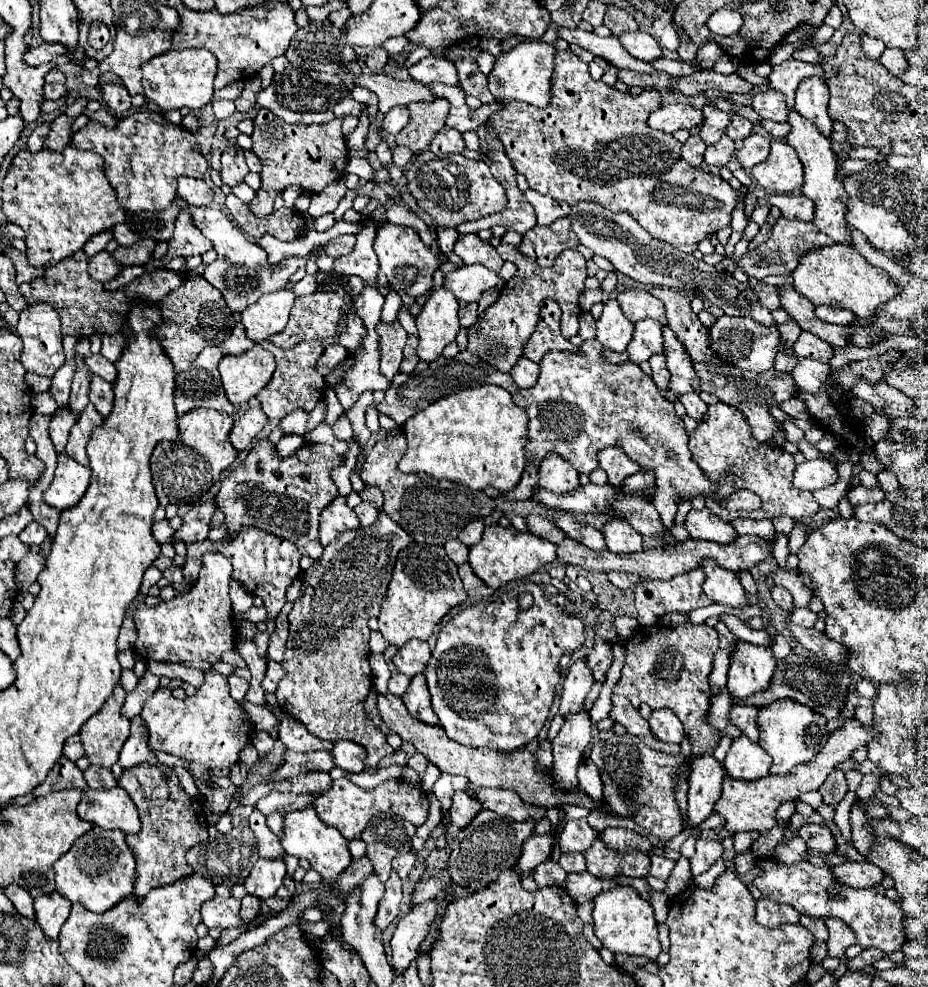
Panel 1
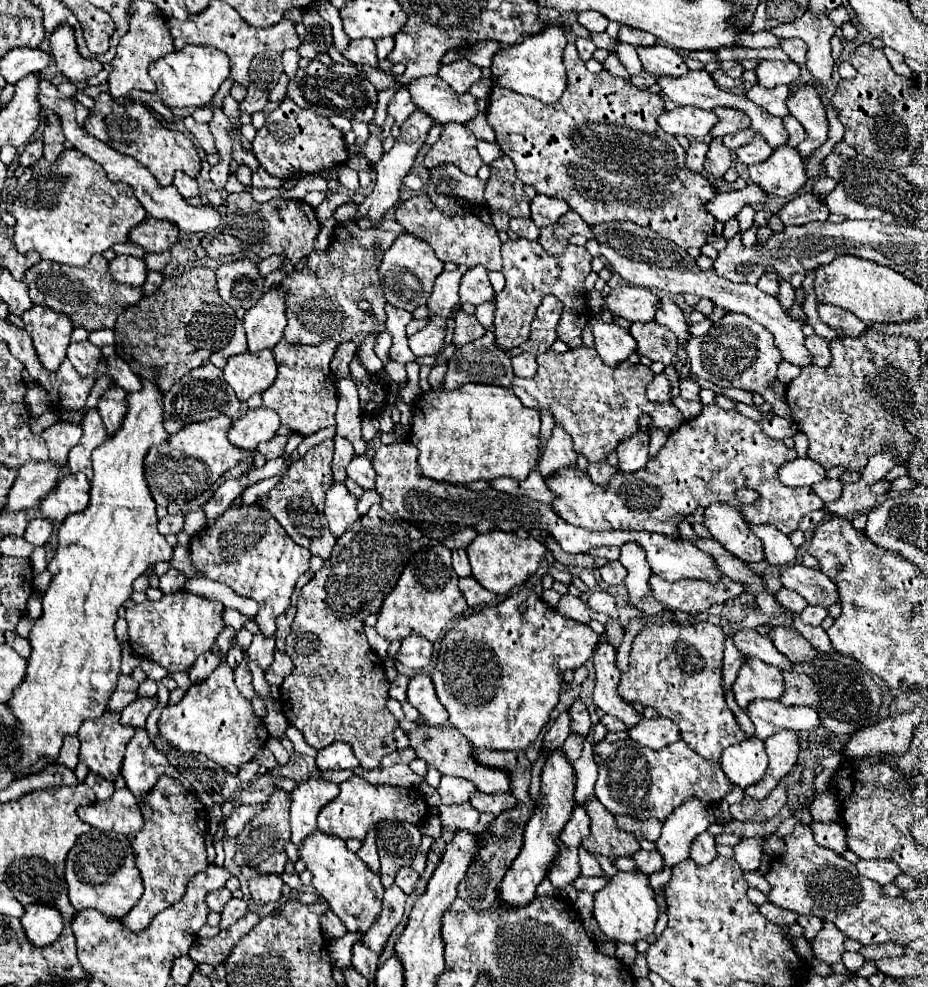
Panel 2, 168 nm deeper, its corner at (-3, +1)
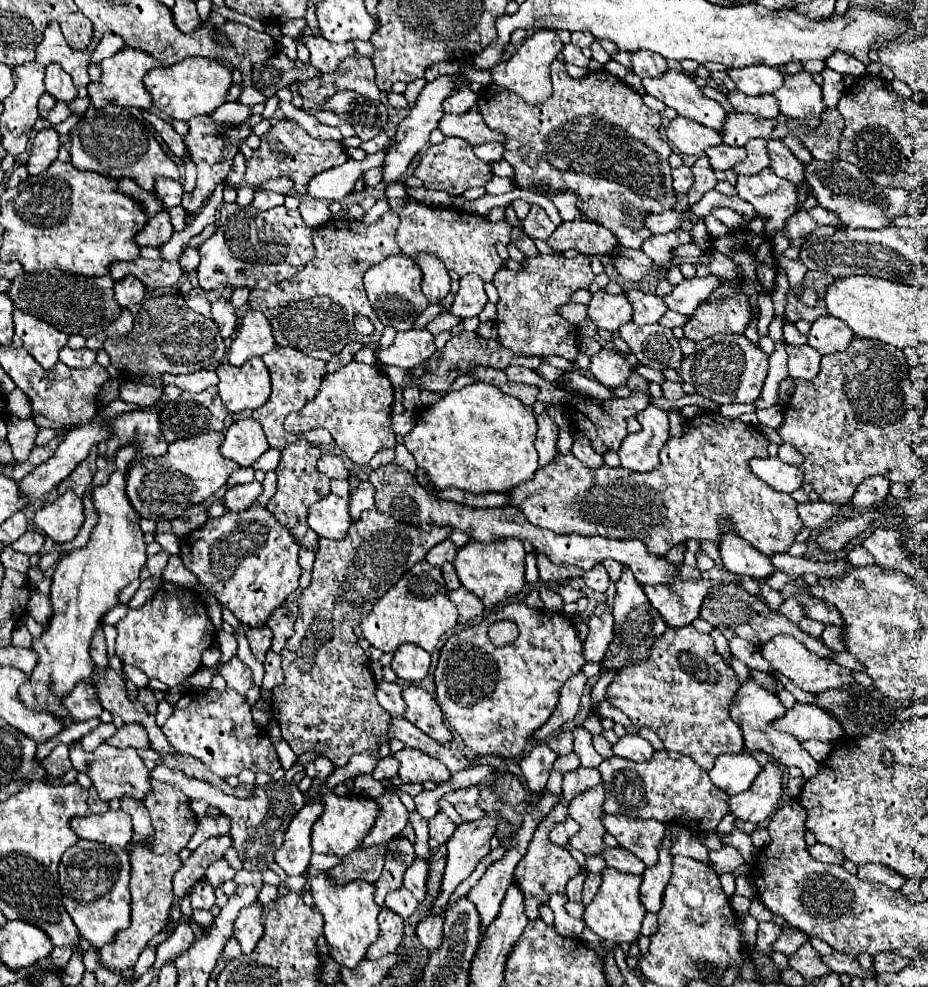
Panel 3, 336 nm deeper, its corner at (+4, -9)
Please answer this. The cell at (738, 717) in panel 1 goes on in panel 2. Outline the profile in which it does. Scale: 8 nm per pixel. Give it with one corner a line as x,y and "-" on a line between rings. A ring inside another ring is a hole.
755,700
749,704
747,714
755,724
755,736
761,740
779,730
813,732
821,726
819,714
811,706
785,706
779,700

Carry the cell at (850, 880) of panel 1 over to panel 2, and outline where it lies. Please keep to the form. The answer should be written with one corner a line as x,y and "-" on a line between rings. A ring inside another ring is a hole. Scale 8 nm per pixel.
859,860
857,870
861,876
871,878
881,886
893,882
901,874
899,866
893,860

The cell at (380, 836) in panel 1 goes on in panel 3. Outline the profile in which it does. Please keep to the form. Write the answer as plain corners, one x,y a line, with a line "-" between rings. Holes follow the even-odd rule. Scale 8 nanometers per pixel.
396,836
386,844
384,868
376,882
376,896
374,896
374,900
380,906
384,904
384,898
390,890
396,890
402,886
402,876
404,876
406,868
414,862
414,858
416,858
416,854
414,854
414,846
410,840

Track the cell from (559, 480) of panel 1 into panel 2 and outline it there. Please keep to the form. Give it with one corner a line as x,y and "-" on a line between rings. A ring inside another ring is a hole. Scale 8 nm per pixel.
555,424
553,432
551,432
551,438
547,440
545,448
543,448
543,454
541,454
541,460
537,464
539,472
543,476
549,476
561,468
569,468
573,466
577,460
577,452
573,450
573,440
571,436
565,432
563,426

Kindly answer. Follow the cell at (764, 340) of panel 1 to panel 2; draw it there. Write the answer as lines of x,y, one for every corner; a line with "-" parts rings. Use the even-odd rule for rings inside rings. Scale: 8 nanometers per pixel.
729,312
719,320
719,324
713,324
707,334
691,338
687,342
687,356
693,378
705,380
719,388
739,388
751,394
759,394
765,402
772,404
779,417
788,418
793,422
791,409
785,400
779,394
769,394
771,380
775,380
775,372
783,356
775,348
773,334
761,324
755,324
751,318
743,314

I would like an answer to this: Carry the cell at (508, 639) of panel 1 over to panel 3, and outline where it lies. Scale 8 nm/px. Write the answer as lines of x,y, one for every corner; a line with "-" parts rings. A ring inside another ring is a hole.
512,602
486,616
480,624
464,628
446,640
440,650
440,660
434,674
436,702
444,712
446,724
460,734
464,744
476,756
516,758
524,752
524,746
532,738
534,730
538,730
552,716
558,704
558,692
564,682
578,674
582,666
582,642
572,622
568,622
558,612
536,610
526,606
526,602
-
498,620
514,620
518,626
518,638
502,648
496,648
488,638
488,626

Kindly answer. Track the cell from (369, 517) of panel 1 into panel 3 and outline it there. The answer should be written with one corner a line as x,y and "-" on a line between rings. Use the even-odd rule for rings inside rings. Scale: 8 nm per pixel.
366,480
360,484
356,492
350,494
350,516
358,520
364,510
372,510
372,508
374,508
374,486

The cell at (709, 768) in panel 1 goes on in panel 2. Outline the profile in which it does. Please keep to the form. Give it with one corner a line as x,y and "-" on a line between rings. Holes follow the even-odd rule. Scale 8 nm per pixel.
685,800
671,816
667,816
661,836
655,842
659,854
663,856
665,868
675,866
681,860
689,858
689,846
695,836
707,830
709,824
715,822
715,814
711,804
703,804
703,800

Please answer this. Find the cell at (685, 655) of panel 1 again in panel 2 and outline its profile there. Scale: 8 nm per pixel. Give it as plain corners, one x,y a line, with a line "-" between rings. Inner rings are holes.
707,620
693,622
693,624
663,624
663,626
659,626
659,624
647,624
647,626
645,626
645,628
633,638
628,670
621,675
617,687
617,693
626,702
633,705
635,701
639,700
643,706
655,708
655,710
659,712
659,716
673,720
673,722
679,726
679,730
681,730
681,738
683,738
683,740
685,740
685,742
687,742
697,754
701,754
703,758
707,758
707,760
711,760
711,762
717,762
719,756
721,756
721,752
723,752
725,748
729,748
729,746
733,746
733,744
739,744
739,742
743,742
743,740
747,738
745,732
741,730
739,722
735,720
733,712
729,710
729,706
727,706
727,702
725,702
725,696
723,696
723,642
725,642
725,634
723,634
721,626
713,626
713,624
709,624

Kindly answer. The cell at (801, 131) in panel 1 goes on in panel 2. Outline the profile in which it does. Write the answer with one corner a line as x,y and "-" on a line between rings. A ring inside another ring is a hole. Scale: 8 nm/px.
801,84
797,90
791,90
787,106
791,116
797,118
807,132
807,140
797,146
799,154
807,158
827,140
827,118
821,102
821,92
813,84

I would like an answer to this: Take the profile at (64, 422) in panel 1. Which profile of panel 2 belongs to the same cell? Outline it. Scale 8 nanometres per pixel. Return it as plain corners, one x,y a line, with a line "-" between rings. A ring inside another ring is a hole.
57,422
53,426
49,426
43,432
43,438
49,446
49,458
53,462
65,464
67,462
67,454
69,450
79,442
79,438
83,436
83,430
79,424
69,424
69,422

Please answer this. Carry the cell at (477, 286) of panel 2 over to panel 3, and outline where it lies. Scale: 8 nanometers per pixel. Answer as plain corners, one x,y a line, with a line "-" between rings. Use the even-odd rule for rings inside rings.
464,276
460,278
460,290
452,304
452,314
458,318
472,318
478,316
484,304
488,302
484,292
484,282
480,276

